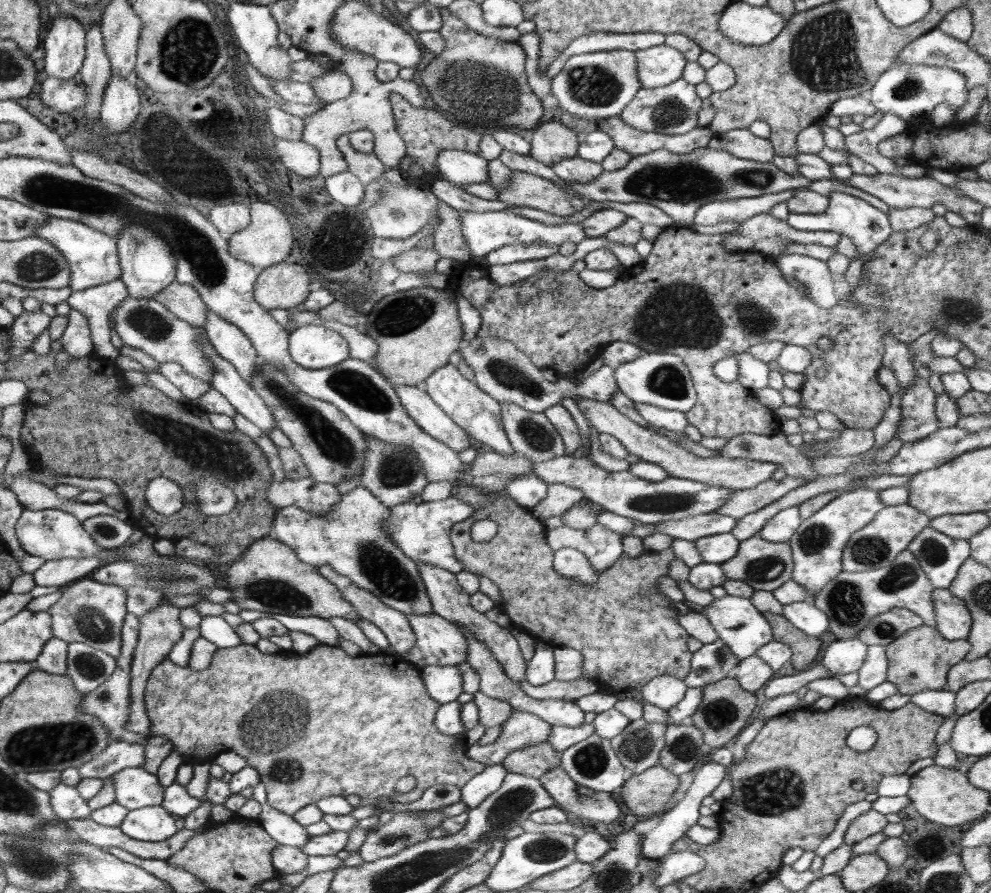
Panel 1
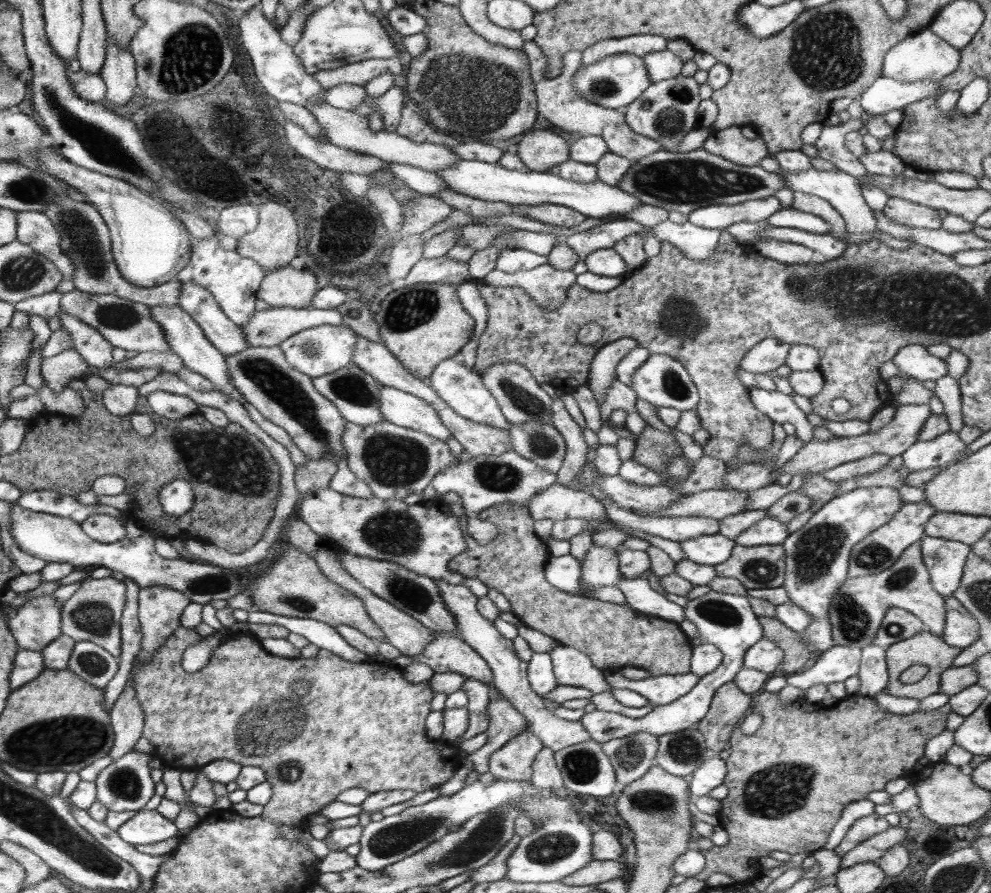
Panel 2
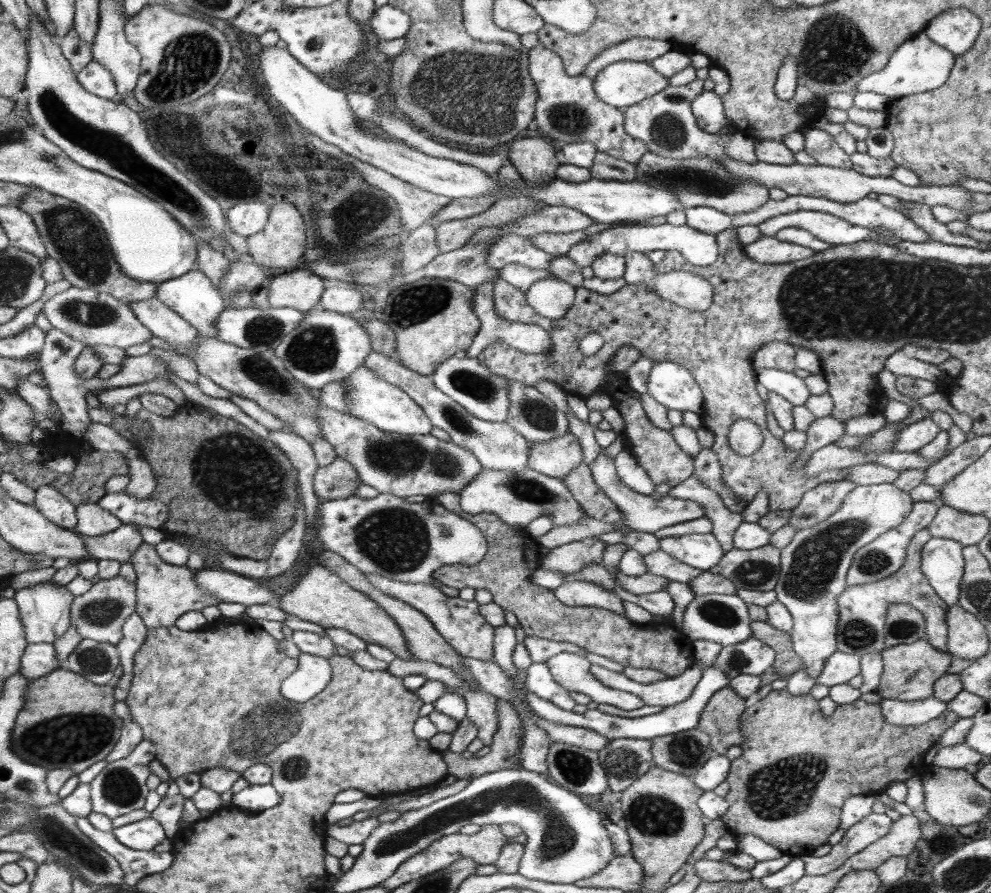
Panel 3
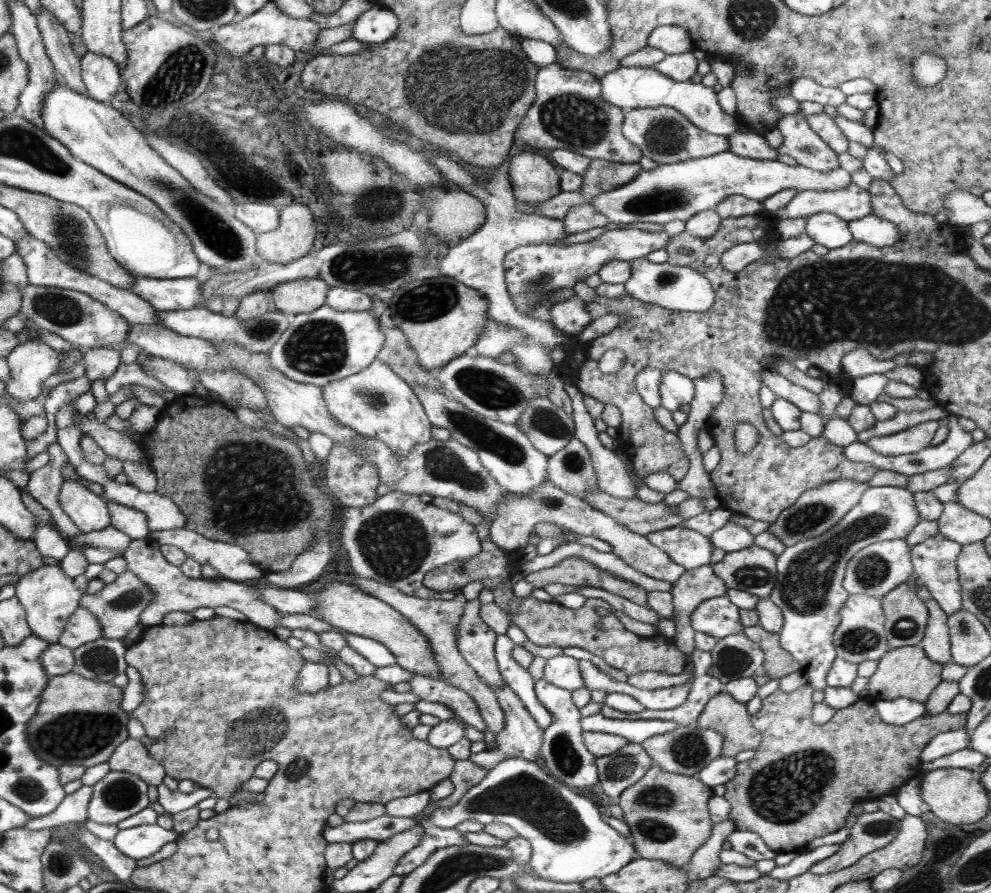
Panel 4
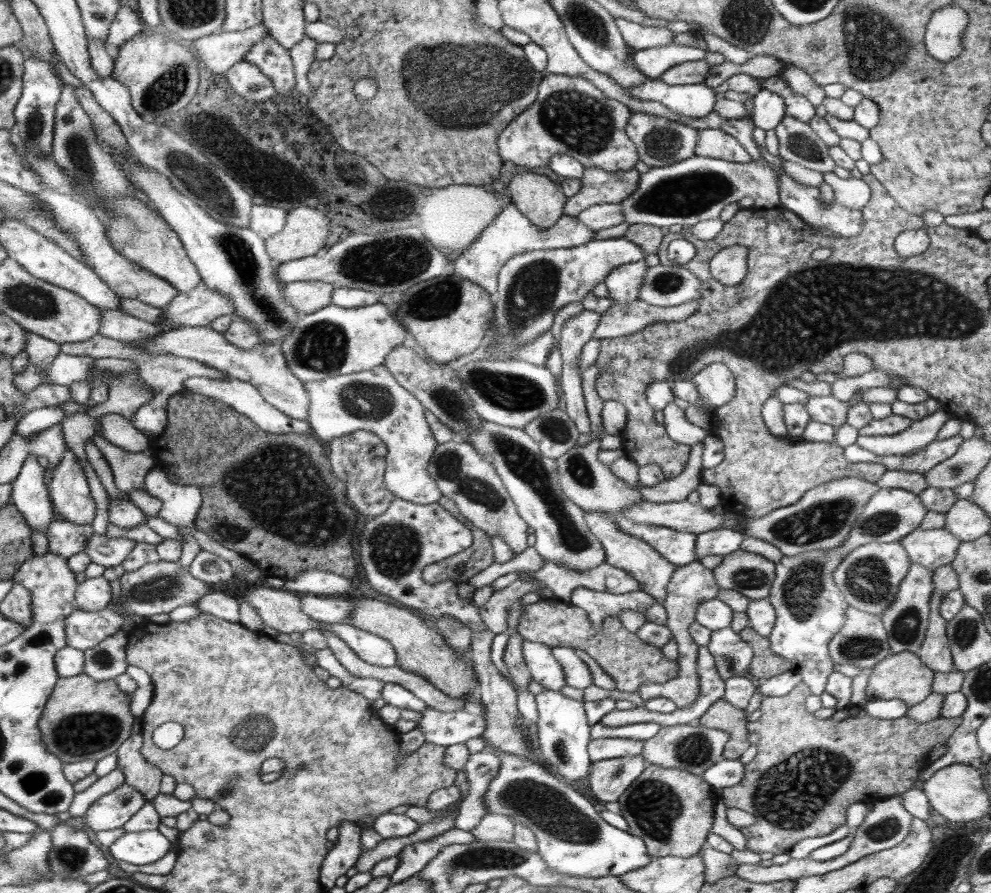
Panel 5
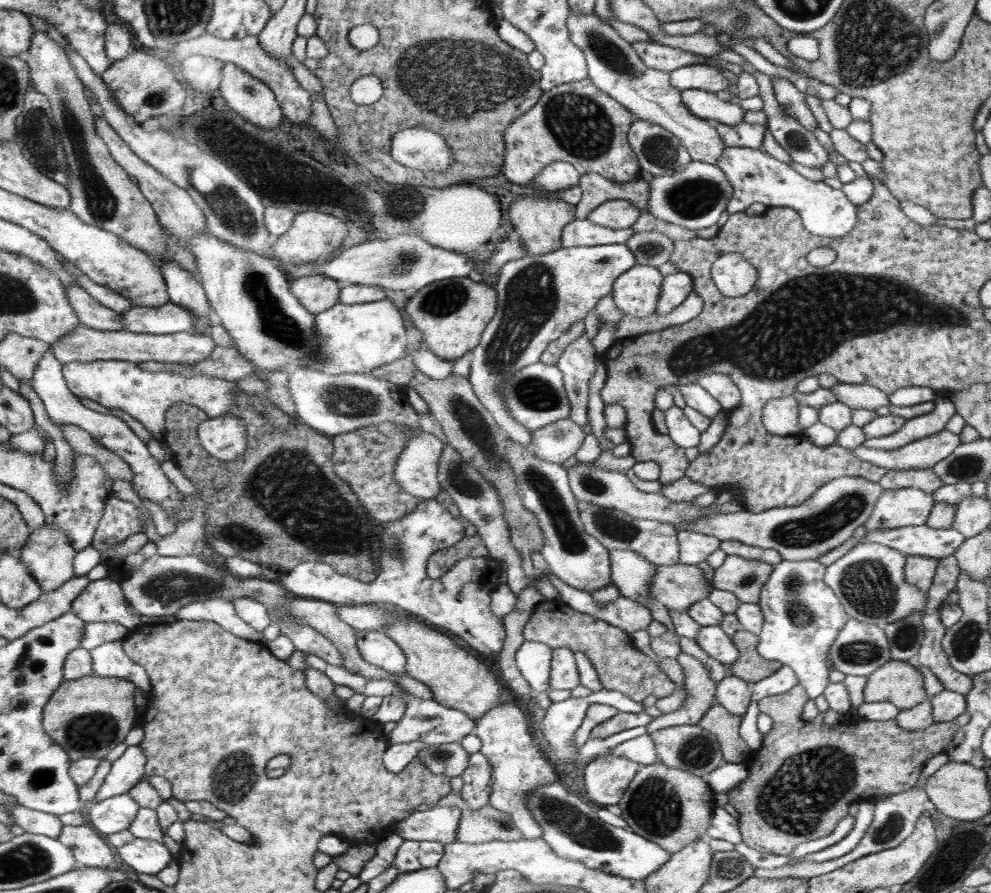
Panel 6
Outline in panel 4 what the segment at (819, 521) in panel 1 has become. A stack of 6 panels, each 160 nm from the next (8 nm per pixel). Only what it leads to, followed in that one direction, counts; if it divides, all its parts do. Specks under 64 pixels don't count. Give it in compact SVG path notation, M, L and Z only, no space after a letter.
M868 487L858 504L828 533L795 543L777 556L776 582L768 598L782 611L785 620L777 632L780 646L799 662L813 690L827 688L827 674L837 657L833 636L841 621L840 609L849 597L843 587L848 561L873 543L905 540L920 519L914 495L908 489Z

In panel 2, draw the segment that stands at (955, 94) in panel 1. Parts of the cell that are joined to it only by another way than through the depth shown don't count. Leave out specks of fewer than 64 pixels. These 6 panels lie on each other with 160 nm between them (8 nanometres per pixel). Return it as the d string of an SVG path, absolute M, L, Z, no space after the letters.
M880 76L858 98L864 112L885 115L891 110L904 110L905 106L926 97L936 97L938 80L898 82L893 78Z

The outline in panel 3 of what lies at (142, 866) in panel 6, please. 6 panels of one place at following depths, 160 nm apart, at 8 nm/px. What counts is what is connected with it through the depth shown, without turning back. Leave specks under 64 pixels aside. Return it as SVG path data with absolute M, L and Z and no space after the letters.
M151 816L113 828L112 834L132 850L152 851L166 838L162 825Z

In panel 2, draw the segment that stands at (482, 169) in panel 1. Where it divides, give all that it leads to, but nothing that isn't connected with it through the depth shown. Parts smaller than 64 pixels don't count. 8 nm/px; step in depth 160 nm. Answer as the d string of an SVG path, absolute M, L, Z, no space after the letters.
M324 100L313 102L311 106L308 106L308 110L316 117L321 128L325 130L329 142L347 148L348 150L367 153L387 163L404 163L428 171L445 169L461 161L459 154L456 154L451 150L451 147L446 145L412 142L409 138L400 136L397 132L391 133L382 130L373 133L369 129L368 121L358 115L356 111L336 108Z

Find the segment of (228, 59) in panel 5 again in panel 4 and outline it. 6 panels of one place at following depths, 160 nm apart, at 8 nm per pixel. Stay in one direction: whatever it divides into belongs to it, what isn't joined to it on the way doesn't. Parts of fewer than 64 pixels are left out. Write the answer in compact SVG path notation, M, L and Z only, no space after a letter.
M271 1L244 19L237 19L230 24L213 29L211 42L224 48L226 54L230 54L234 58L245 58L249 51L261 44L264 46L282 44L295 50L297 55L301 55L302 51L311 51L315 47L318 33L321 30L319 24L310 20L309 17L292 18L287 16L277 7L276 3Z

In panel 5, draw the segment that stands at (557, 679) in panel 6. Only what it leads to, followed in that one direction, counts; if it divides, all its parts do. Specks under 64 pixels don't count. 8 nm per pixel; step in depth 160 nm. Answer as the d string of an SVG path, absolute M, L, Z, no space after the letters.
M564 646L551 648L554 658L562 665L566 674L566 685L584 690L593 684L590 669L583 660L575 653L575 649Z

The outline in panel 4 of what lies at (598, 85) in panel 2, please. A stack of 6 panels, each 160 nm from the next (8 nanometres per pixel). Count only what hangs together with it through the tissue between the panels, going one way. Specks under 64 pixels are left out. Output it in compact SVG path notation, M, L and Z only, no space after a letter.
M620 66L614 71L599 79L602 96L606 102L619 106L623 111L639 108L654 108L656 106L669 106L679 111L696 126L710 134L726 137L737 128L736 115L726 114L717 99L717 93L712 87L704 86L692 81L678 82L668 78L652 67L624 67Z

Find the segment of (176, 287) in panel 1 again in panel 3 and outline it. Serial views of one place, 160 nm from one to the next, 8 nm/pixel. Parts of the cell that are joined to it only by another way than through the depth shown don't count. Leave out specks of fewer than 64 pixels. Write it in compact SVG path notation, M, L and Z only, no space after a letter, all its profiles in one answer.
M41 188L25 194L17 208L27 212L37 226L37 231L47 250L61 266L64 279L76 288L94 289L105 292L126 302L148 301L157 293L157 283L139 281L127 277L114 258L107 234L101 223L77 202L56 196Z

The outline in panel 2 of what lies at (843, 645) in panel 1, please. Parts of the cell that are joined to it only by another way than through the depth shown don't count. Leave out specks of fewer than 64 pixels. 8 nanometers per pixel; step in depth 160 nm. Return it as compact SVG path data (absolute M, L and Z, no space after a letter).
M835 644L823 652L810 669L789 673L785 677L786 683L803 691L818 684L844 683L848 678L857 676L860 663L860 648Z

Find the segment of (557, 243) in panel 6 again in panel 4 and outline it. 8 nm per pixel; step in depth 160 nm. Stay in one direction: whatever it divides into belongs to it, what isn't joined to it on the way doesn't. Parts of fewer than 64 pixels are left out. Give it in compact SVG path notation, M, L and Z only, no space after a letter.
M523 151L514 155L509 174L515 200L544 203L562 191L556 169L540 152Z

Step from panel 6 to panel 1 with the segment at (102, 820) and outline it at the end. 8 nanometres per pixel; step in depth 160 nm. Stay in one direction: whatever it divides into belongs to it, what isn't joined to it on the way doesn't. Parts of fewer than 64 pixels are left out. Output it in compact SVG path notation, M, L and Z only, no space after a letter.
M126 767L115 772L111 777L115 788L115 802L128 808L136 810L145 806L156 806L162 804L165 787L159 783L155 774L146 772L142 767Z

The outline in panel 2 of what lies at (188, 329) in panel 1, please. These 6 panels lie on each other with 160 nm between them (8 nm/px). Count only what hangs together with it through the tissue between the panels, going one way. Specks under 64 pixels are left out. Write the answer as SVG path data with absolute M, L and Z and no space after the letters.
M78 289L65 292L60 304L61 309L63 308L68 314L94 327L94 330L98 330L113 347L137 353L146 351L173 352L167 343L162 327L150 316L150 306L111 294L83 293Z

